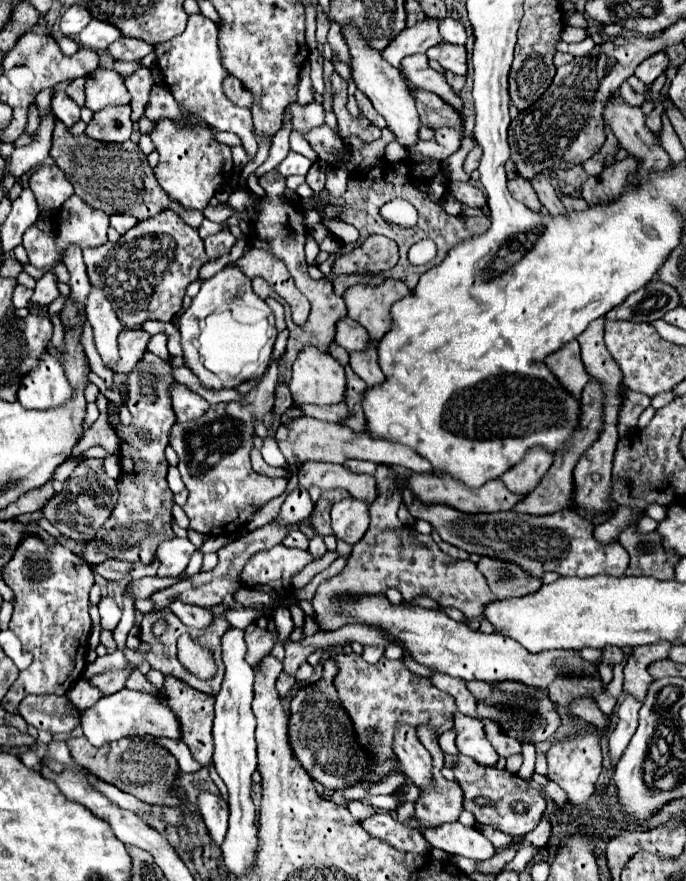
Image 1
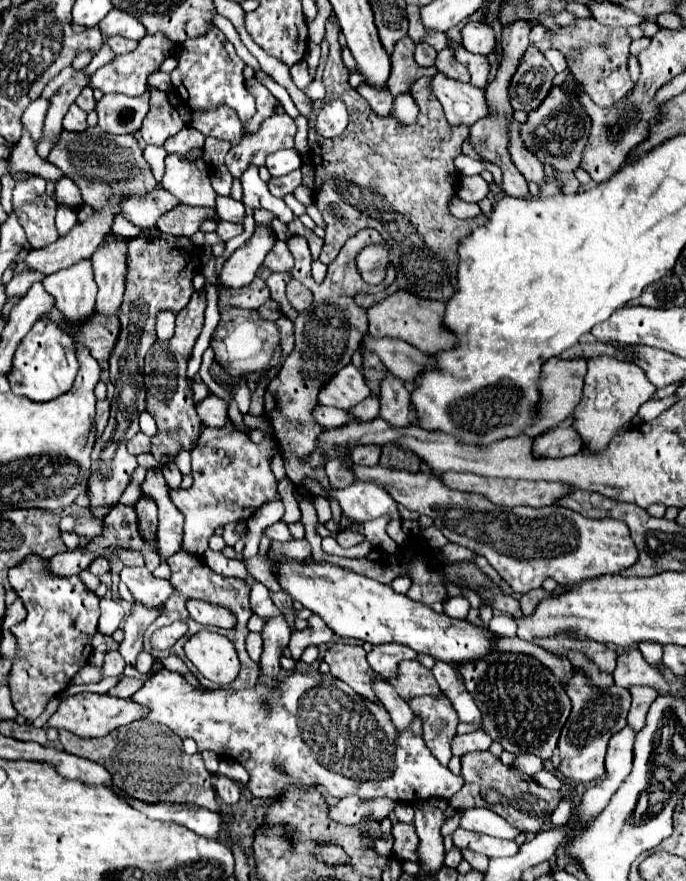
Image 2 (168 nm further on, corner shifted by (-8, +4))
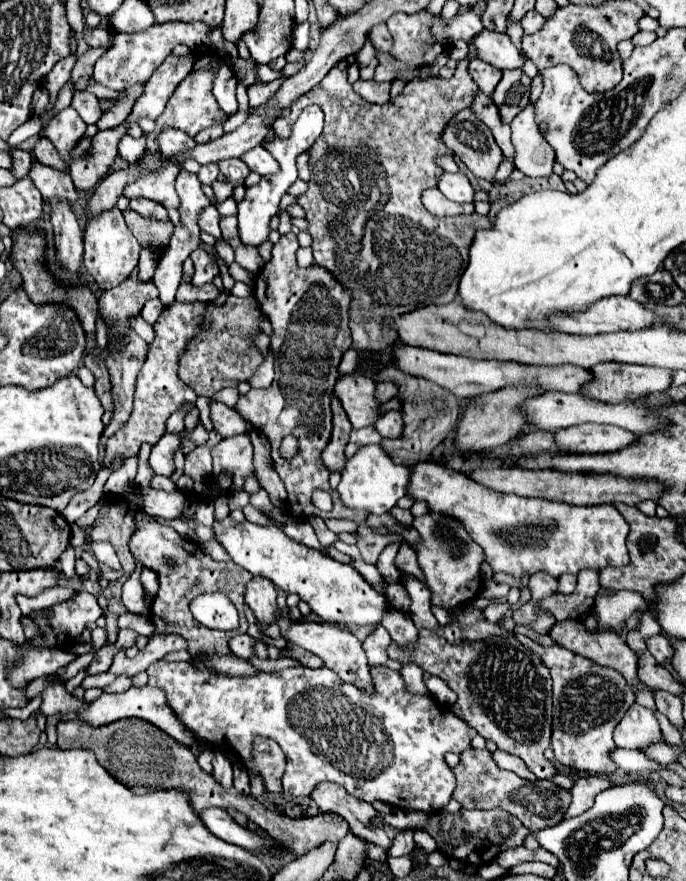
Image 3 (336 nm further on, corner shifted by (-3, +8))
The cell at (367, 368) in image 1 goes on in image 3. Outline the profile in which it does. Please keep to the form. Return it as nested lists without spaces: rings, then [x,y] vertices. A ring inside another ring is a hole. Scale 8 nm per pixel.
[[[397,410],[385,412],[385,414],[375,422],[375,428],[377,428],[377,432],[379,432],[383,438],[395,438],[395,436],[399,436],[399,434],[401,434],[401,428],[403,428],[401,412],[397,412]]]

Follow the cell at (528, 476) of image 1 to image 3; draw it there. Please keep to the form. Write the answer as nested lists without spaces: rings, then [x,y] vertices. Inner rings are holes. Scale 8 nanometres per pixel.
[[[579,424],[575,428],[561,428],[553,432],[555,444],[563,452],[593,454],[593,452],[617,452],[635,442],[635,436],[623,428],[611,424]]]

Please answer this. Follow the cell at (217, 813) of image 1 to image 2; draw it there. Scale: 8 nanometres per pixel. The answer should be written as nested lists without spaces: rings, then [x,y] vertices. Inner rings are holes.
[[[220,774],[214,786],[216,786],[216,792],[218,792],[218,796],[220,796],[220,800],[224,804],[236,804],[238,802],[238,798],[240,798],[238,782],[234,782],[234,780],[230,780],[230,778]]]

